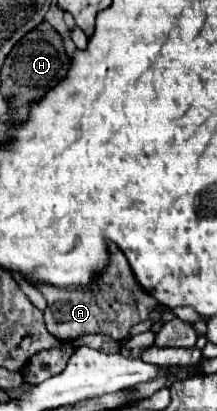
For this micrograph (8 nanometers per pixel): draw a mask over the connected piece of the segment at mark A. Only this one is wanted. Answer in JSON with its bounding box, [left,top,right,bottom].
[39,244,175,340]

